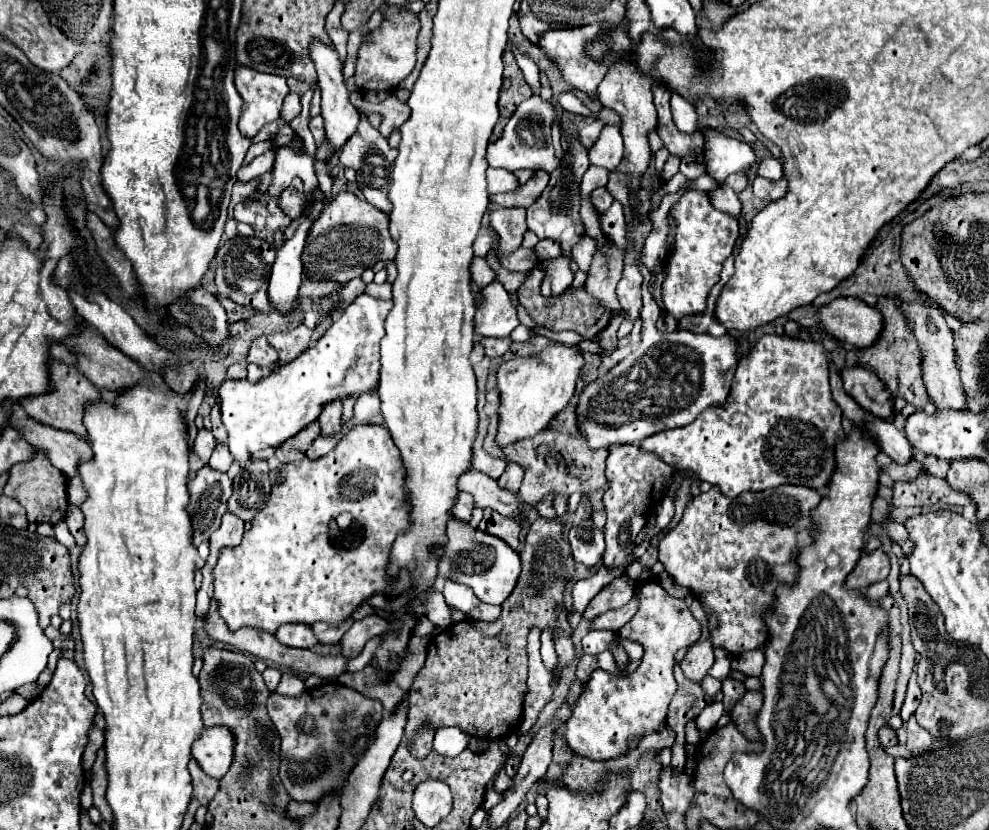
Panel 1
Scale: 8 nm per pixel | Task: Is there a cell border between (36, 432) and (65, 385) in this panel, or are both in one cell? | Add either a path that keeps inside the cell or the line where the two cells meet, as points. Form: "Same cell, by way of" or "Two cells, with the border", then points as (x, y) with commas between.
Two cells, with the border (21, 404), (24, 411), (26, 411), (26, 415), (38, 423), (60, 431), (69, 431), (87, 440)

